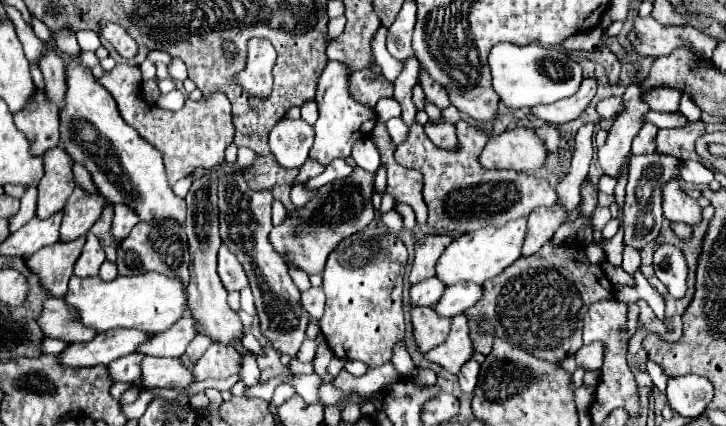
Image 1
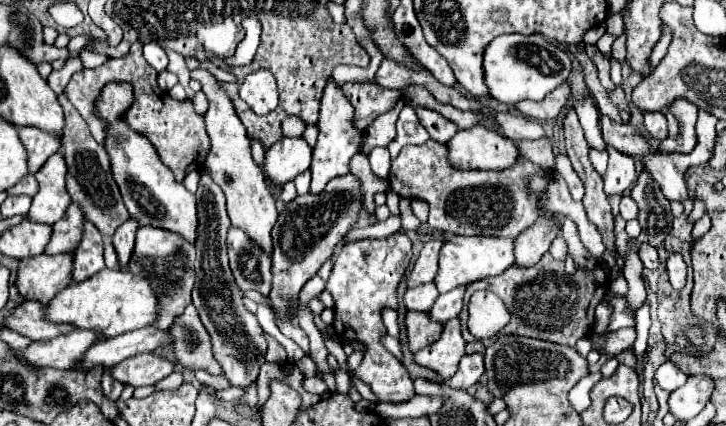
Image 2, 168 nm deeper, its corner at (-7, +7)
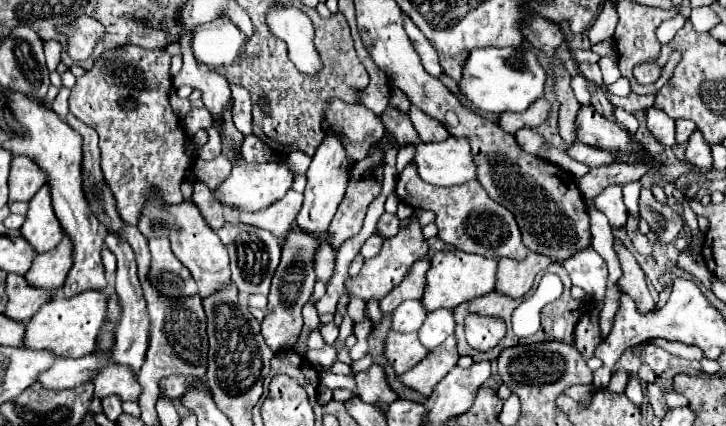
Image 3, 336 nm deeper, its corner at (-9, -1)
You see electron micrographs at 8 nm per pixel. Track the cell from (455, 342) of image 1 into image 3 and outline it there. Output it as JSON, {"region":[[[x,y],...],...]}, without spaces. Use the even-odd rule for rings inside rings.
{"region":[[[448,337],[436,351],[430,351],[418,365],[414,365],[410,371],[402,373],[398,379],[402,385],[418,391],[420,395],[428,397],[432,393],[432,387],[448,375],[448,371],[456,365],[458,351],[456,351],[456,337]]]}

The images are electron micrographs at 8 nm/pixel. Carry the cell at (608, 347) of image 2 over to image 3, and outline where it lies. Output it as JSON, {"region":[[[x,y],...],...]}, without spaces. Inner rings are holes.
{"region":[[[654,338],[649,342],[684,359],[700,361],[705,357],[702,350],[696,346],[690,346],[676,341],[668,341],[662,338]]]}

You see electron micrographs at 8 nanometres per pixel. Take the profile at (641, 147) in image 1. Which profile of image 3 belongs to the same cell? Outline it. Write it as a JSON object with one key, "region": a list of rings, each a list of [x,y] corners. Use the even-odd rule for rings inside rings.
{"region":[[[650,107],[646,111],[646,127],[648,131],[666,147],[672,147],[674,141],[674,119],[664,115],[658,107]]]}

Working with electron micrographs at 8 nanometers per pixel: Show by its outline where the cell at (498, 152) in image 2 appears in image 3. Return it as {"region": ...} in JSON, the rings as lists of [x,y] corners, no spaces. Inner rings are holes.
{"region":[[[448,137],[442,143],[418,143],[412,163],[418,175],[432,185],[462,185],[476,179],[472,153],[464,139]]]}

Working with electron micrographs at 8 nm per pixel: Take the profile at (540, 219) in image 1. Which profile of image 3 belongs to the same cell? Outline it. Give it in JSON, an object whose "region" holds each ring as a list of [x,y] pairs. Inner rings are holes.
{"region":[[[528,253],[528,259],[524,259],[524,263],[516,263],[514,259],[500,259],[494,291],[512,299],[522,299],[532,289],[534,277],[550,263],[552,261],[546,255],[536,253]]]}

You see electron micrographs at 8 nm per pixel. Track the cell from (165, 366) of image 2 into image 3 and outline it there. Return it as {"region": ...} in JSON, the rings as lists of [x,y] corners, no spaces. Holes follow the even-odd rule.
{"region":[[[114,363],[102,367],[102,371],[94,377],[94,387],[94,395],[98,399],[116,395],[120,401],[132,401],[140,397],[140,385],[132,379],[132,371]]]}

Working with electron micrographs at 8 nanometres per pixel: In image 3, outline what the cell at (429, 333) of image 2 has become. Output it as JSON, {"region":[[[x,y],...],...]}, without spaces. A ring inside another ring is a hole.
{"region":[[[416,333],[412,335],[388,335],[384,343],[384,357],[394,367],[396,375],[402,375],[410,367],[414,367],[420,359],[424,359],[428,351],[420,347],[420,341],[416,339]]]}

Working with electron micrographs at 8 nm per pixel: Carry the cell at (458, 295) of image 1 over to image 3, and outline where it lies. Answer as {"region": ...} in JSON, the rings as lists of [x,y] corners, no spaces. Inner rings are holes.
{"region":[[[434,311],[432,315],[426,315],[422,327],[418,329],[418,339],[428,351],[436,349],[448,335],[454,335],[452,311]]]}

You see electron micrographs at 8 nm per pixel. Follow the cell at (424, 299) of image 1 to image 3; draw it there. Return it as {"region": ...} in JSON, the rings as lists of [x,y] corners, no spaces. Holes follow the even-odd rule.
{"region":[[[404,301],[394,313],[392,313],[392,329],[400,333],[416,333],[420,329],[420,321],[424,321],[426,315],[420,311],[418,301]]]}

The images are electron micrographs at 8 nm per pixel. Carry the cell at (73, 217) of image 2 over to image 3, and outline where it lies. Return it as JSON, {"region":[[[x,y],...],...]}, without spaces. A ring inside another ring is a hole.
{"region":[[[62,239],[58,247],[48,251],[48,255],[38,255],[32,261],[32,267],[24,279],[30,287],[56,291],[64,285],[68,267],[72,267],[72,243],[68,243],[68,239]]]}

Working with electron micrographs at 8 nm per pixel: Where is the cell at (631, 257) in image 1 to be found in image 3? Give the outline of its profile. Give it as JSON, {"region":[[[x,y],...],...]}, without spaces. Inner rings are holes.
{"region":[[[632,377],[630,379],[630,383],[628,383],[628,389],[626,389],[626,397],[634,403],[634,405],[642,405],[644,403],[644,393],[642,393],[642,385],[640,385],[640,381],[636,379],[636,377]]]}

